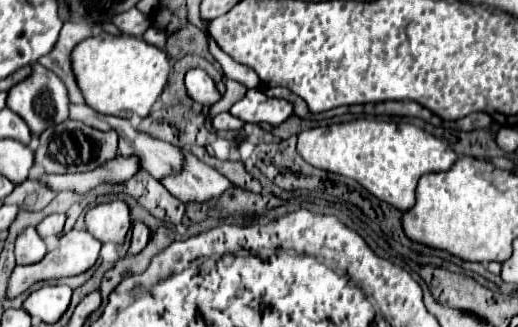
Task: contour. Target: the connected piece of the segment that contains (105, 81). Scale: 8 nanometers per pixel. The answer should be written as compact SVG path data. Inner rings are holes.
M99 32L83 40L81 46L75 46L71 62L87 106L95 108L101 114L121 118L149 116L153 104L169 84L169 74L173 72L173 64L161 48L137 36L115 36L109 32Z

